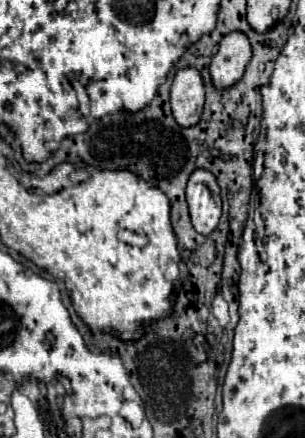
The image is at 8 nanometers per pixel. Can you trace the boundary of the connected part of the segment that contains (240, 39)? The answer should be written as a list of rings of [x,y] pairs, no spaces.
[[[231,32],[219,44],[217,54],[213,56],[209,70],[213,86],[219,90],[231,88],[243,78],[245,66],[251,60],[251,44],[243,32]]]

